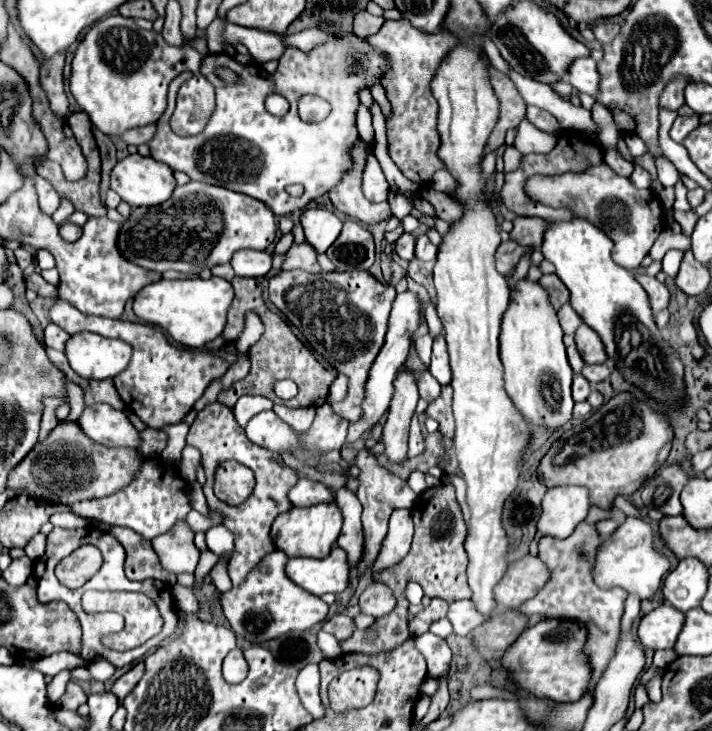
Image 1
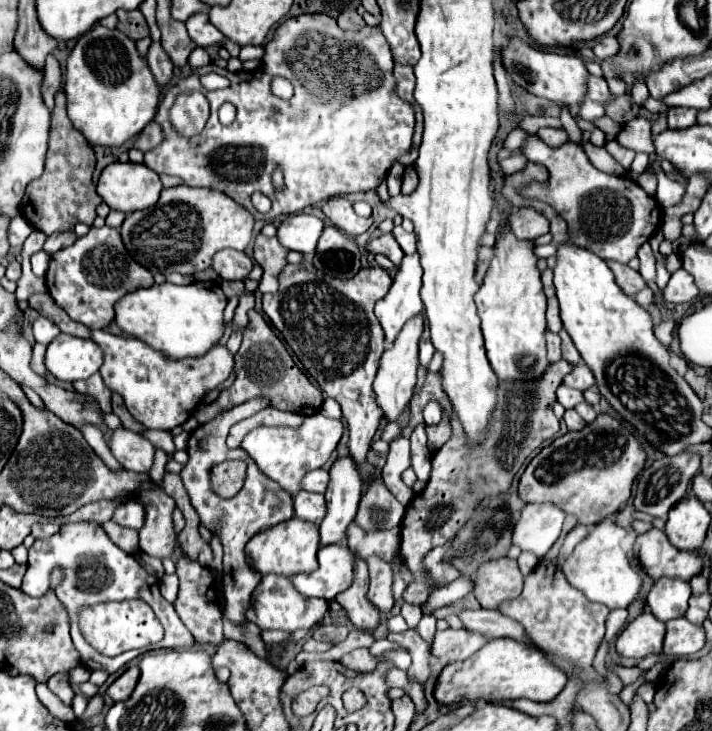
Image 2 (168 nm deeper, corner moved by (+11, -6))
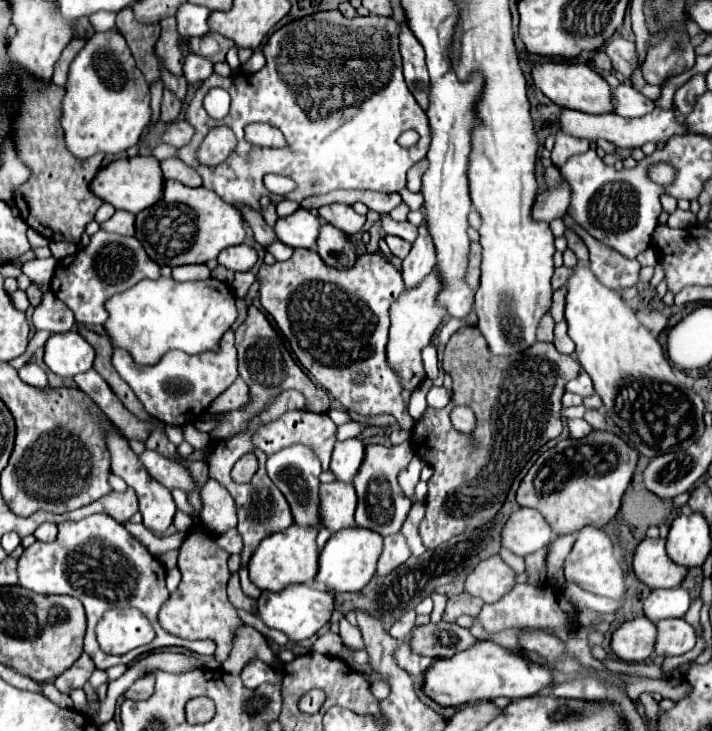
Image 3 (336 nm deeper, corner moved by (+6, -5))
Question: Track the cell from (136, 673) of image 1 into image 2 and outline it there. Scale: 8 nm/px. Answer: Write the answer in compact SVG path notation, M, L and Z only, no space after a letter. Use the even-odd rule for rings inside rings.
M131 665L117 681L113 681L113 683L107 687L107 695L109 695L113 701L127 701L129 695L133 693L137 681L139 681L139 667L137 667L137 665Z

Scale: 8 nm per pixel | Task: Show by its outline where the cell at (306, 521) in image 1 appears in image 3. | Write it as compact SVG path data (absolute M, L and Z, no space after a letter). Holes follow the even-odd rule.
M292 524L290 528L266 536L266 540L260 542L258 550L252 554L248 562L248 574L250 580L260 590L282 590L286 584L296 582L312 582L318 570L318 546L316 546L316 528L306 528Z

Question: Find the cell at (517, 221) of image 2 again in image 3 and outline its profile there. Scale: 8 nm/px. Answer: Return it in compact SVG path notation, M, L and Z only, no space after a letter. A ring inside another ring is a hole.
M562 182L562 188L550 188L536 196L536 202L532 206L532 218L538 222L552 222L566 214L568 204L570 188L566 188L566 182Z

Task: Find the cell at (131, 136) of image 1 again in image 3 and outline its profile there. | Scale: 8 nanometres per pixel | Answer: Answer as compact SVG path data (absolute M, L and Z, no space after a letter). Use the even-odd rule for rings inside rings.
M176 120L176 122L170 122L170 124L166 126L166 130L162 132L160 140L162 140L164 144L170 144L170 146L174 146L174 148L180 148L180 146L184 146L184 144L190 142L192 132L194 132L194 128L192 128L186 120Z

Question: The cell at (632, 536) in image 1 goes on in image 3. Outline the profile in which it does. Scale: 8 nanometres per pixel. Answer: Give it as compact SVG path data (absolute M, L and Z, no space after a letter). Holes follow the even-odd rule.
M586 526L578 532L576 544L574 544L574 548L572 548L572 552L570 552L570 556L566 558L566 564L564 564L564 576L566 576L566 582L574 582L582 590L598 594L598 596L622 600L624 594L626 594L624 570L622 570L620 560L614 556L612 540L604 532L604 528Z

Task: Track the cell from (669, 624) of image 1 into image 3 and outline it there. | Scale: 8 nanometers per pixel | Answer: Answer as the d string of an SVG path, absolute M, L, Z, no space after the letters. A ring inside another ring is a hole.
M646 616L624 622L612 634L612 652L624 662L644 662L652 656L658 628Z

